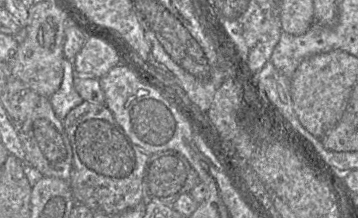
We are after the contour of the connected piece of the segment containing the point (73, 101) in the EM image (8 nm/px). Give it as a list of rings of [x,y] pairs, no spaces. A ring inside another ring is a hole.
[[[63,58],[63,78],[60,88],[49,97],[55,115],[63,121],[67,114],[84,100],[74,88],[74,61]]]

